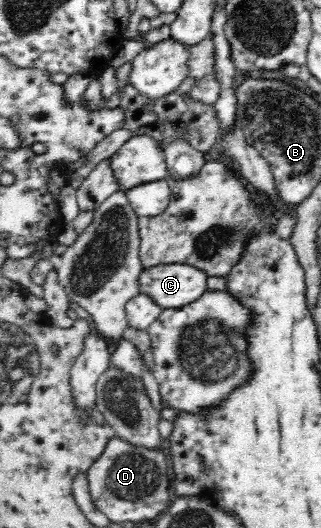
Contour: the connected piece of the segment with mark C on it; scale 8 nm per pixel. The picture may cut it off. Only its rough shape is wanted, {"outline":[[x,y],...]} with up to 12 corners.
{"outline":[[184,264],[147,267],[139,289],[166,309],[206,290],[207,274]]}

